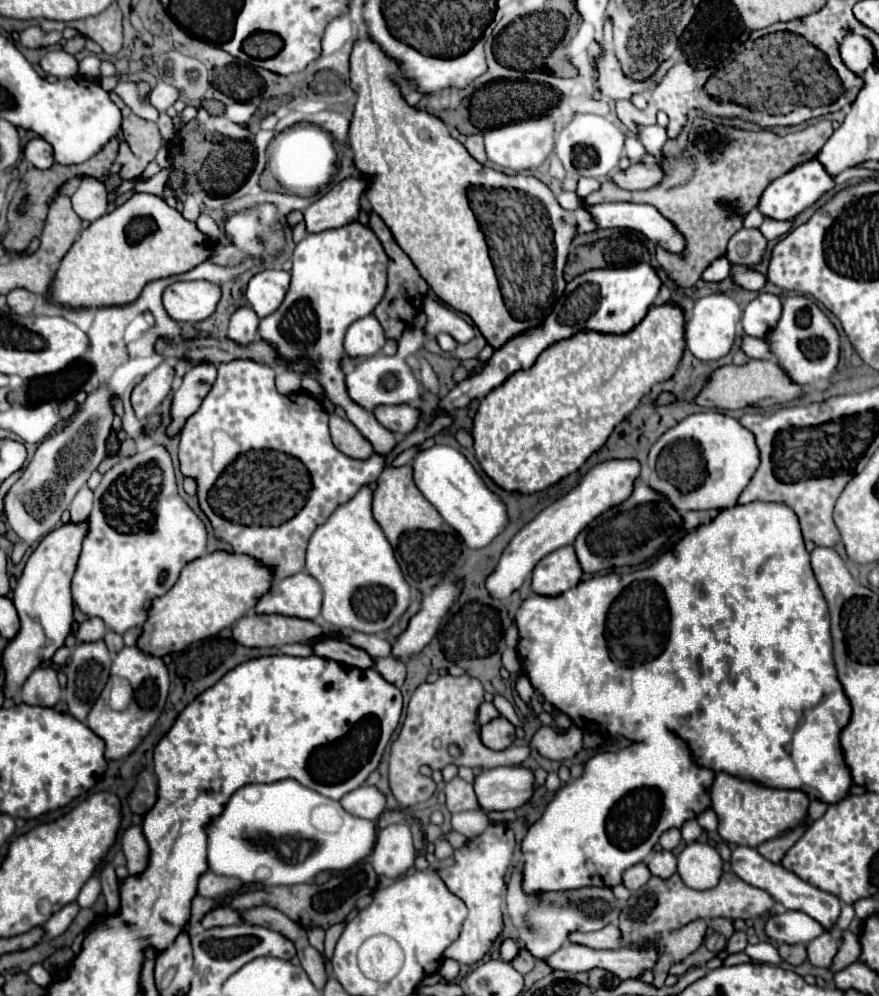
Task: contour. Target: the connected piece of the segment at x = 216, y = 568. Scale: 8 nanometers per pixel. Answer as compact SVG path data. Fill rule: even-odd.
M212 552L186 564L178 582L160 598L152 598L148 618L142 626L136 646L162 658L164 654L180 652L186 646L218 634L222 628L232 626L246 610L252 610L258 598L270 588L272 572L250 556Z

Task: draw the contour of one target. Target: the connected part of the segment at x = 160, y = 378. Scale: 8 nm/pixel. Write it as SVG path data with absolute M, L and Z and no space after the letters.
M162 362L156 370L152 370L144 380L132 390L132 408L138 420L146 420L168 396L172 388L174 370L166 362Z

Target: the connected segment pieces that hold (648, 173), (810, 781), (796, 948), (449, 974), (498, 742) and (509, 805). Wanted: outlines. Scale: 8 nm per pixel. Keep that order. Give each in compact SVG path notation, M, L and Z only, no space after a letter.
M642 162L642 164L632 164L624 172L616 170L612 178L624 190L646 190L662 182L662 168L654 162Z
M750 502L746 506L736 504L732 508L726 508L710 524L698 526L696 530L688 532L682 540L678 540L678 546L674 546L674 550L658 556L658 560L644 570L636 570L624 576L592 576L580 582L576 588L570 588L568 592L554 598L532 594L520 604L516 612L516 626L520 632L516 650L518 656L524 656L522 668L532 686L544 696L546 702L566 714L580 730L594 730L612 736L620 734L636 742L636 728L642 720L642 714L650 712L658 716L658 712L662 712L662 722L668 728L674 728L672 732L688 742L692 756L700 766L712 768L714 772L722 770L732 776L760 782L764 786L798 788L810 800L822 800L826 804L834 804L848 796L850 770L846 768L842 752L838 750L838 736L850 720L850 704L842 690L842 684L836 678L832 660L830 614L826 608L826 600L812 574L810 554L804 546L798 516L790 506L782 506L780 502Z
M780 944L778 952L780 952L782 960L788 962L788 964L792 964L792 966L800 966L806 960L806 946L804 944L794 944L794 946Z
M444 960L438 972L440 972L446 980L452 980L452 978L458 976L458 972L460 972L460 964L458 964L456 960Z
M500 716L482 726L480 738L482 738L482 744L488 746L490 750L504 750L514 742L514 726Z
M522 766L482 770L474 778L474 792L484 812L506 812L532 796L534 776Z

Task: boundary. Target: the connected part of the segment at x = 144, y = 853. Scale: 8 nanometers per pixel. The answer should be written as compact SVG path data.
M132 824L130 828L124 830L120 842L122 842L122 852L128 860L126 866L130 866L130 874L140 874L148 864L148 844L142 830Z

